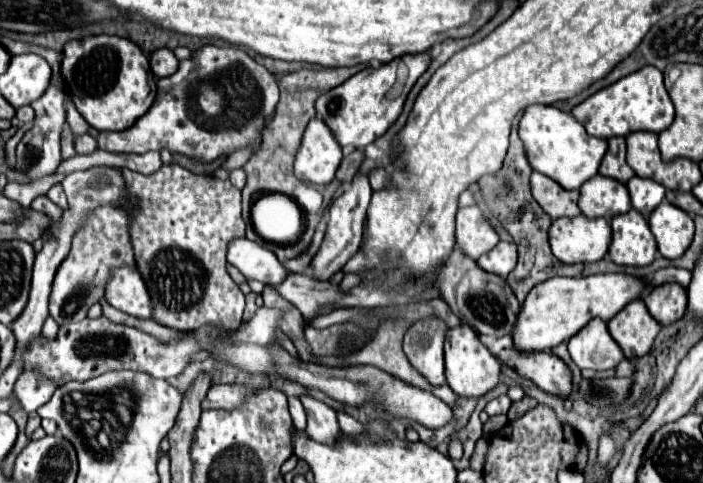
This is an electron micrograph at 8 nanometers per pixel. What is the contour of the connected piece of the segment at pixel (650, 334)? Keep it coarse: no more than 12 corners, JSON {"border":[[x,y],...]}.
{"border":[[641,298],[607,322],[627,360],[647,354],[661,324]]}

